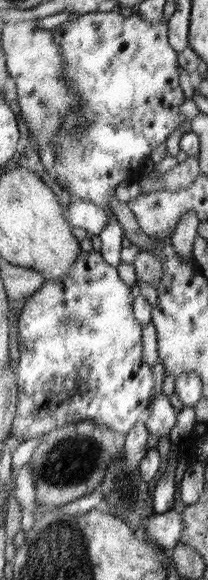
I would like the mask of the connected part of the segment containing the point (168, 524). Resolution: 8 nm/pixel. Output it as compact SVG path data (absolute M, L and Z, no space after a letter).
M170 510L164 513L156 513L151 518L143 521L148 536L164 550L171 551L180 544L180 535L184 531L183 517L181 513Z

